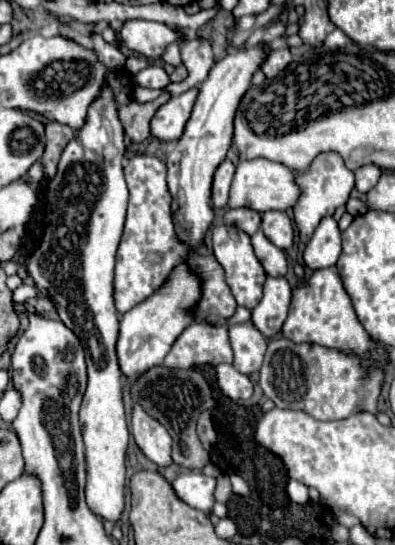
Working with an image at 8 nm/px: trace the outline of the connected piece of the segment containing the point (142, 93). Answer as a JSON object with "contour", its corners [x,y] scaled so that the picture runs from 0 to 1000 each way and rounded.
{"contour":[[[349,158],[339,165],[339,183],[354,189],[370,189],[395,182],[400,176],[415,171],[415,165],[377,163],[359,158]]]}

